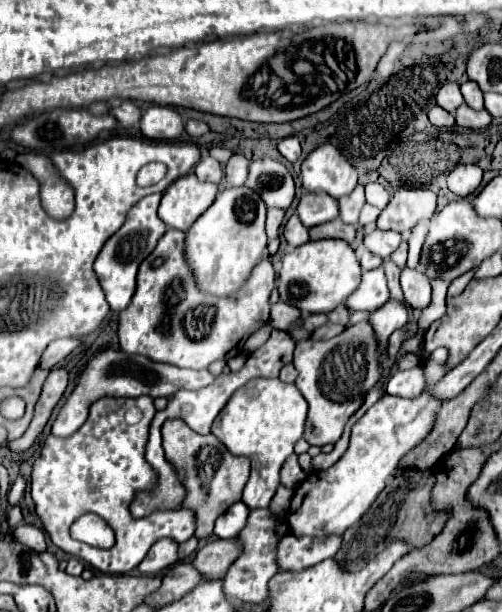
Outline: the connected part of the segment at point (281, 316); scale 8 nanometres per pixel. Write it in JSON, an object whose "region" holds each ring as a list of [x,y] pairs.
{"region":[[[283,301],[271,305],[269,324],[282,331],[291,331],[301,321],[301,311],[285,305]]]}

